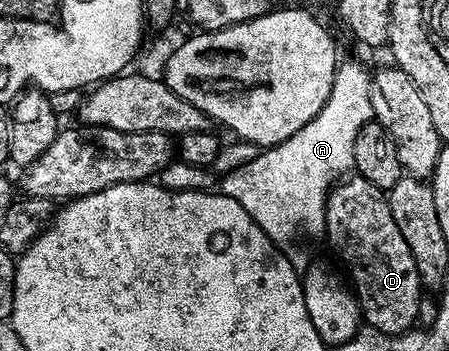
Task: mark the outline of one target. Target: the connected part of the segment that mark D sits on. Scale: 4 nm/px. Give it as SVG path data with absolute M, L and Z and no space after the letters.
M350 177L339 182L326 198L325 238L330 238L334 251L342 255L342 263L354 282L352 294L358 301L365 326L375 327L385 335L402 335L418 323L418 306L424 297L424 288L416 273L416 261L412 261L412 249L404 241L396 221L392 221L392 209L387 192L361 177Z

